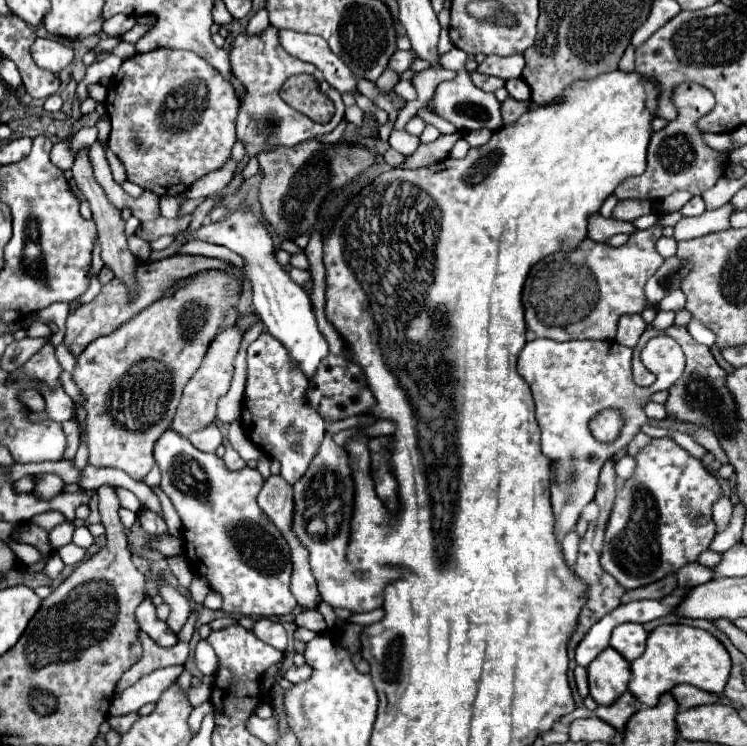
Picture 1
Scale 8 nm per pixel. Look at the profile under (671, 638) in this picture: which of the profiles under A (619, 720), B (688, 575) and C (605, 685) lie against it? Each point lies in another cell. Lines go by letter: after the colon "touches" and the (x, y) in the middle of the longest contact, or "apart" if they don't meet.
A: touches (636, 697)
B: apart
C: touches (629, 677)

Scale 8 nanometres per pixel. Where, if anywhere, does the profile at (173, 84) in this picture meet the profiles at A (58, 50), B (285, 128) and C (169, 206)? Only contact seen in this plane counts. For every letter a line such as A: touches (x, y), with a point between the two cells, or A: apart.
A: apart
B: touches (236, 118)
C: touches (172, 194)

